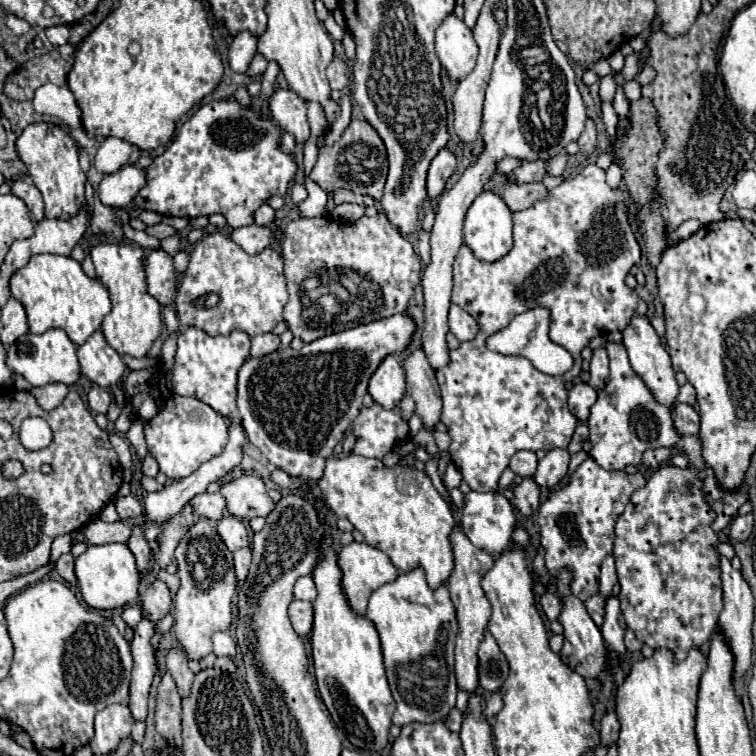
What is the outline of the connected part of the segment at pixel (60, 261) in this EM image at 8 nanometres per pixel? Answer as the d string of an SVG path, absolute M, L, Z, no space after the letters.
M32 256L26 266L12 274L10 294L26 308L32 334L42 334L50 328L62 328L78 346L84 344L100 328L102 318L110 312L108 288L98 278L86 276L80 262L70 256Z

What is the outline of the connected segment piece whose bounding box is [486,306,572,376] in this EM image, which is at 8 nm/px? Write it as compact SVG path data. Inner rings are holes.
M534 306L532 310L526 310L524 314L518 314L504 330L498 330L496 334L492 334L486 342L488 350L504 354L504 356L524 356L532 362L532 366L544 374L564 374L572 368L572 356L568 354L568 350L564 350L562 346L558 346L556 342L552 342L548 338L548 324L550 324L550 314L548 308L544 306Z

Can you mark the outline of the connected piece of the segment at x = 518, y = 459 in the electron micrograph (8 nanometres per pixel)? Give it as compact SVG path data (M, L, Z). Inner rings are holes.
M520 450L520 452L516 452L516 454L512 456L512 460L510 460L512 472L520 474L522 478L532 476L532 474L536 472L536 466L538 466L538 458L536 458L536 454L530 452L530 450Z

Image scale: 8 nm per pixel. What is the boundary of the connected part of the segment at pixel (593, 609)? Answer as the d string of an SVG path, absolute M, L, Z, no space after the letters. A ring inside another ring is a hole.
M594 594L586 600L586 610L590 614L590 618L594 620L596 626L602 626L602 618L604 618L604 596Z

